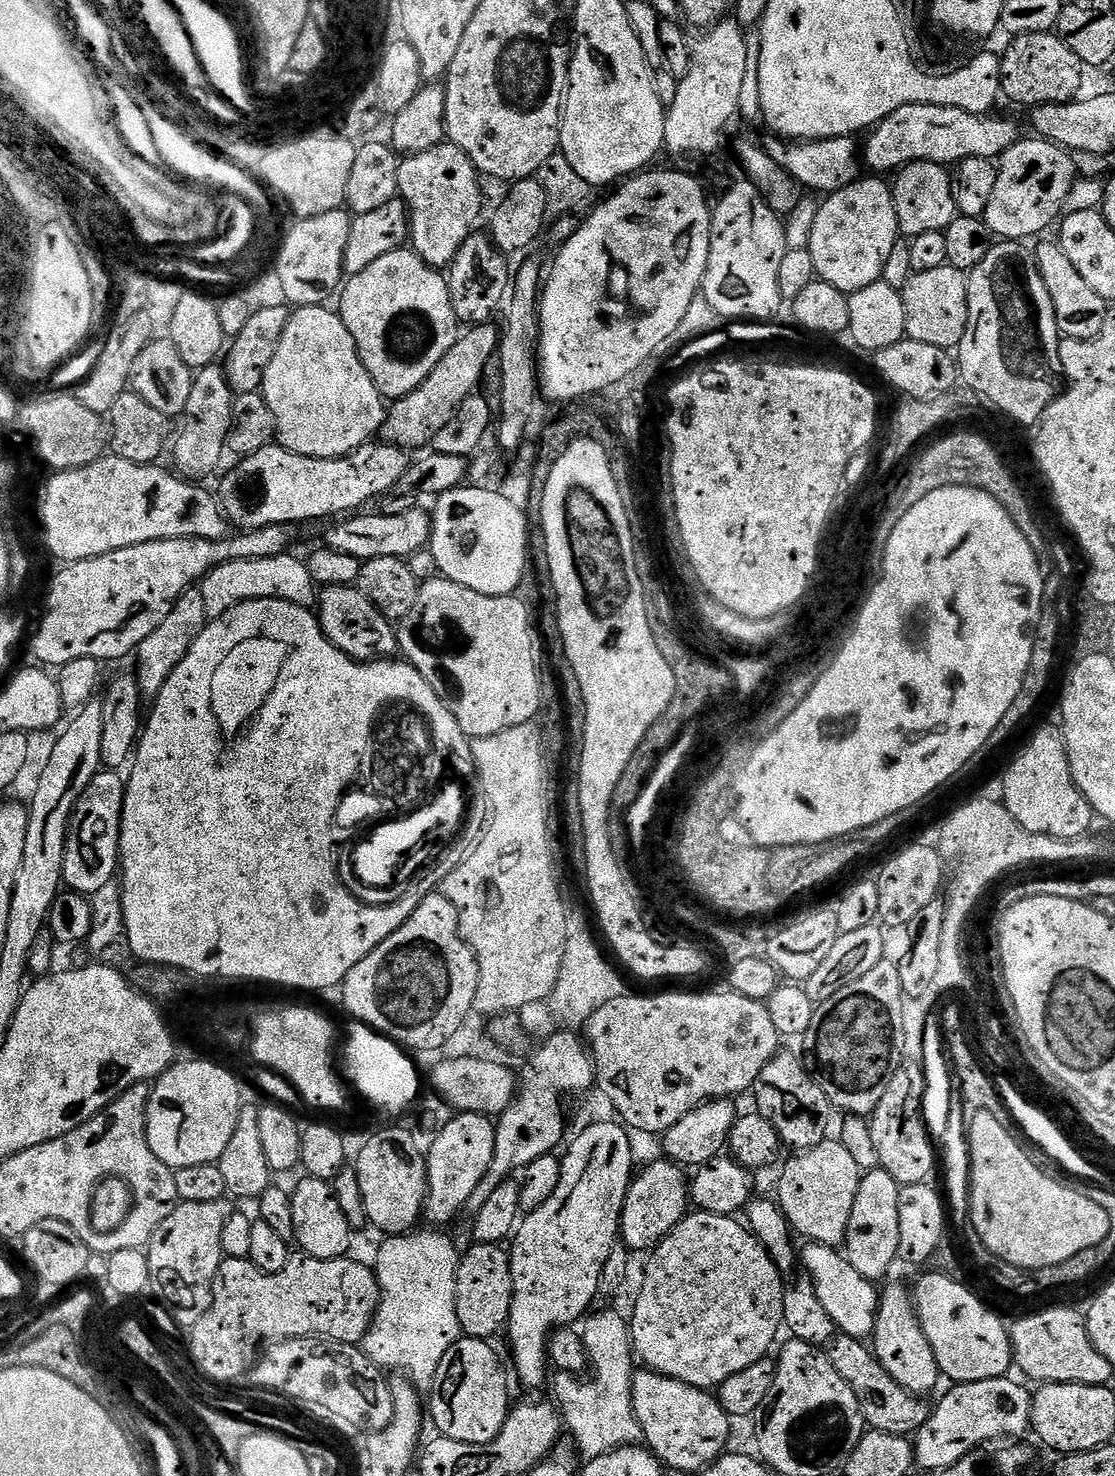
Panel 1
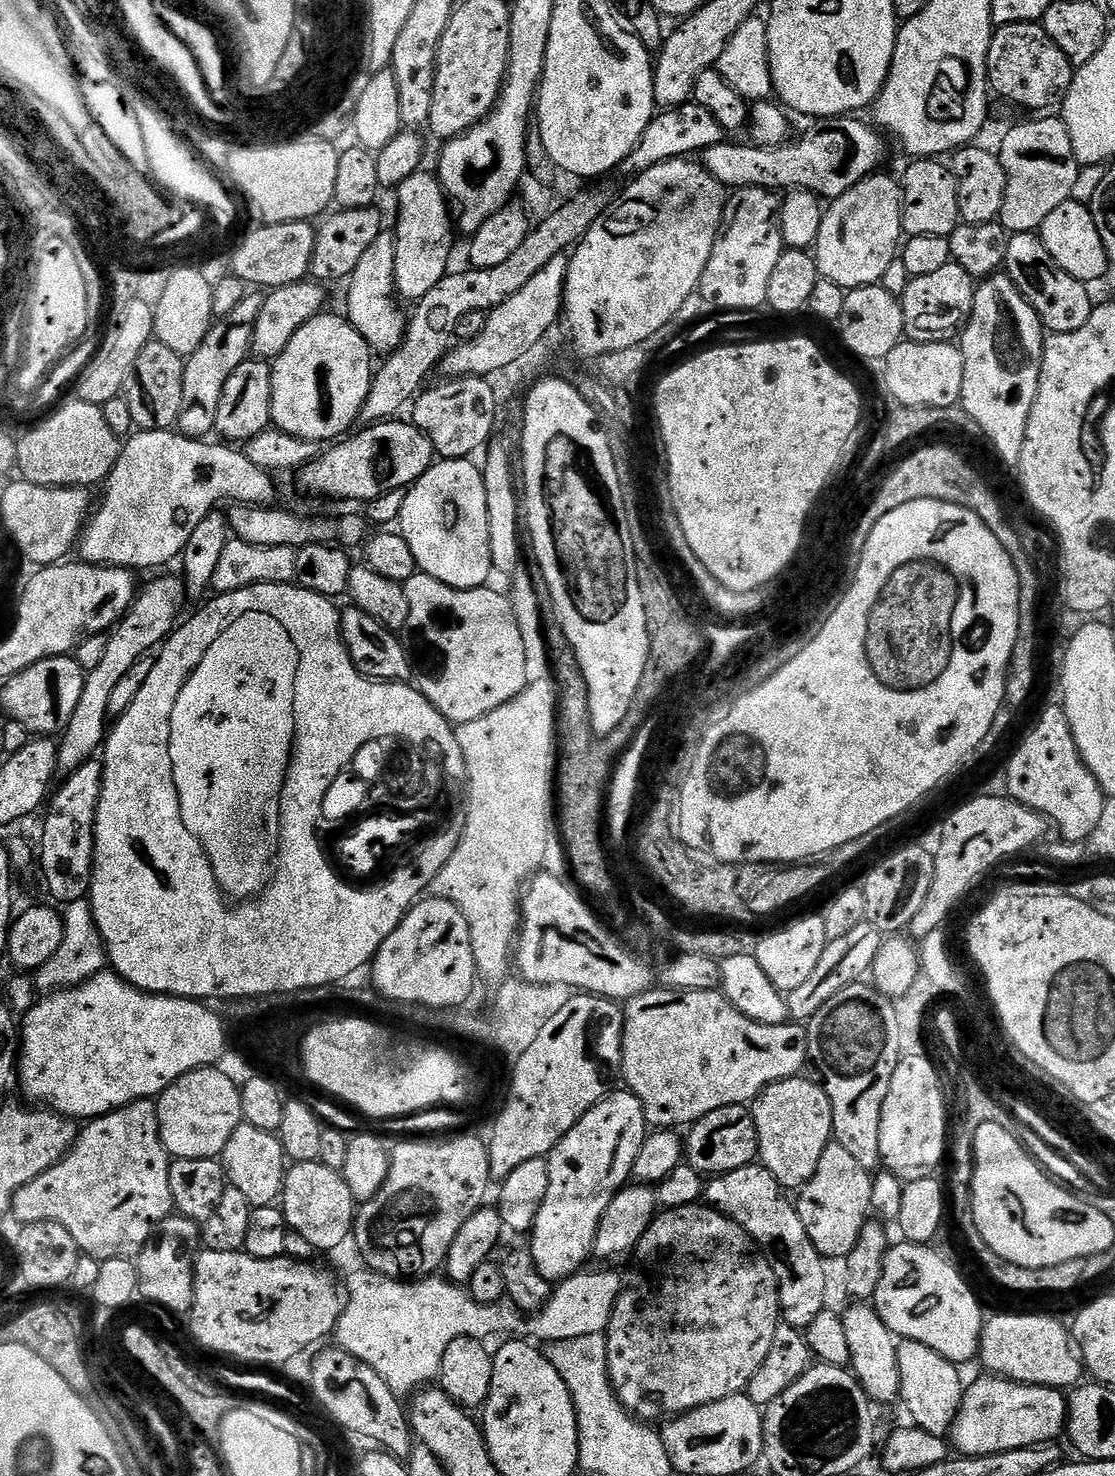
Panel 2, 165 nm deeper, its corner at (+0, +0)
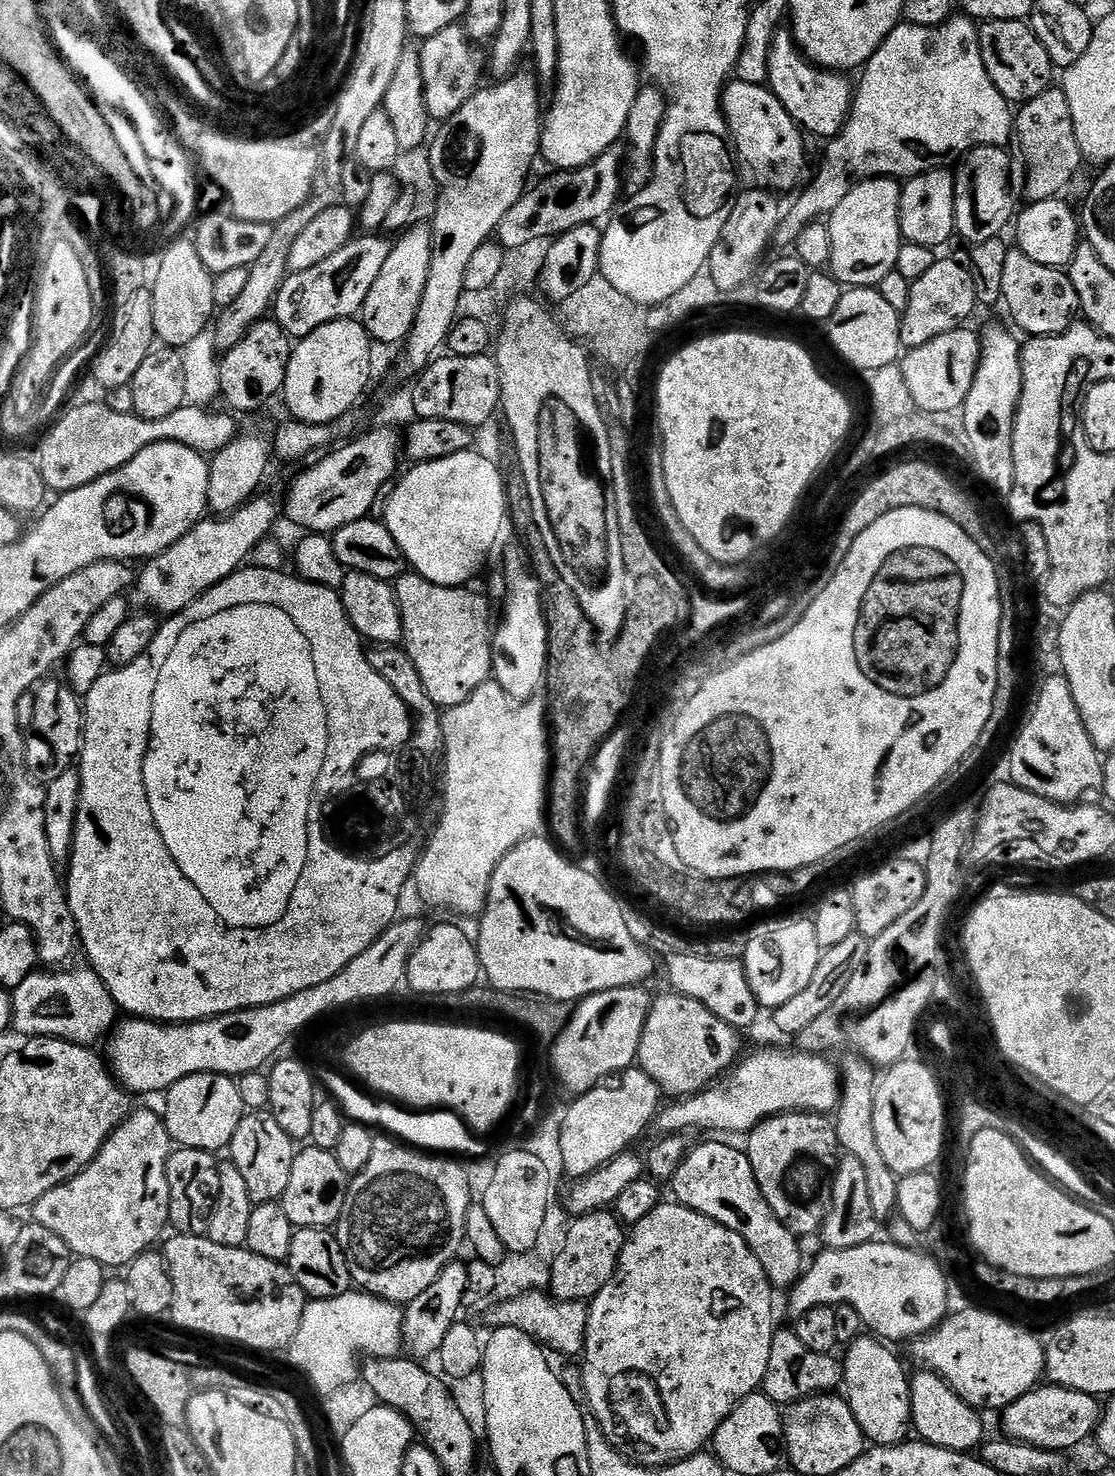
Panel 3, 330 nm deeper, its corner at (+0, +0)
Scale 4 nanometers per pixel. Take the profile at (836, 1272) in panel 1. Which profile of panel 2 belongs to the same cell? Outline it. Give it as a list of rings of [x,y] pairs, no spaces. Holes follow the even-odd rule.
[[[856,1302],[851,1305],[853,1308],[843,1309],[842,1315],[846,1326],[846,1342],[850,1345],[850,1358],[852,1359],[850,1368],[860,1385],[864,1388],[864,1393],[877,1405],[897,1403],[900,1400],[900,1375],[898,1374],[898,1354],[896,1353],[897,1337],[882,1322],[875,1307],[868,1302]]]

